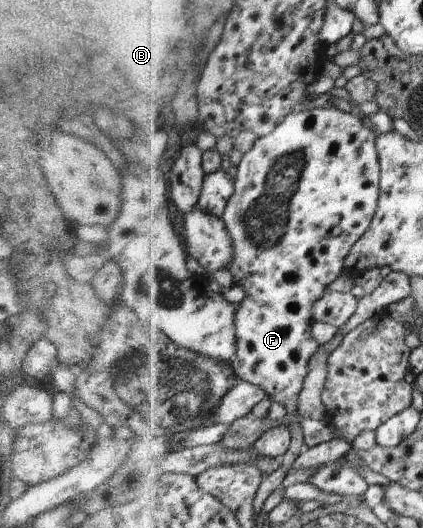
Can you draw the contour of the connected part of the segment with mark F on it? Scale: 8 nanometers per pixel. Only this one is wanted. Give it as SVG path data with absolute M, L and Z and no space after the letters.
M336 107L310 109L310 111L292 113L286 117L286 121L282 121L282 125L278 125L278 129L265 137L261 137L255 143L255 146L243 157L241 164L237 167L238 174L235 179L237 183L237 192L234 193L234 197L230 199L230 207L226 209L226 215L224 215L224 221L228 225L228 231L234 239L234 245L236 245L236 261L230 263L230 267L227 269L233 274L236 280L240 280L240 286L246 289L248 297L242 304L242 309L238 311L238 350L239 352L230 361L234 365L234 369L238 371L238 380L254 383L266 389L268 398L272 399L274 403L282 403L286 405L288 415L286 418L292 423L291 431L292 447L290 451L284 456L281 466L266 476L262 487L258 489L258 495L256 495L256 502L254 507L262 509L265 500L271 495L271 493L278 488L281 484L284 484L284 480L287 477L289 471L293 465L298 461L298 457L302 455L305 450L304 443L304 427L302 427L302 415L298 411L300 407L301 393L305 388L306 379L310 375L311 366L314 364L314 358L316 353L320 351L321 345L316 341L313 334L313 325L316 322L314 315L314 305L318 303L328 292L328 287L338 279L342 277L347 270L347 260L349 255L353 252L354 246L366 235L366 232L372 227L374 218L377 216L378 210L381 205L381 192L382 192L382 178L383 167L381 164L381 153L377 145L376 131L370 129L366 125L366 121L362 117L358 117L355 112L346 113L342 109Z

